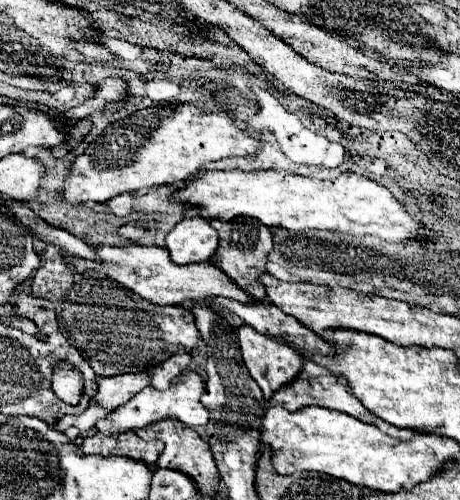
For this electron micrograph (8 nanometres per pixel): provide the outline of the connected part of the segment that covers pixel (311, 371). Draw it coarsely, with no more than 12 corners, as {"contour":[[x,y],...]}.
{"contour":[[304,360],[290,384],[264,406],[324,406],[382,432],[410,440],[414,430],[390,426],[360,404],[348,380]]}

